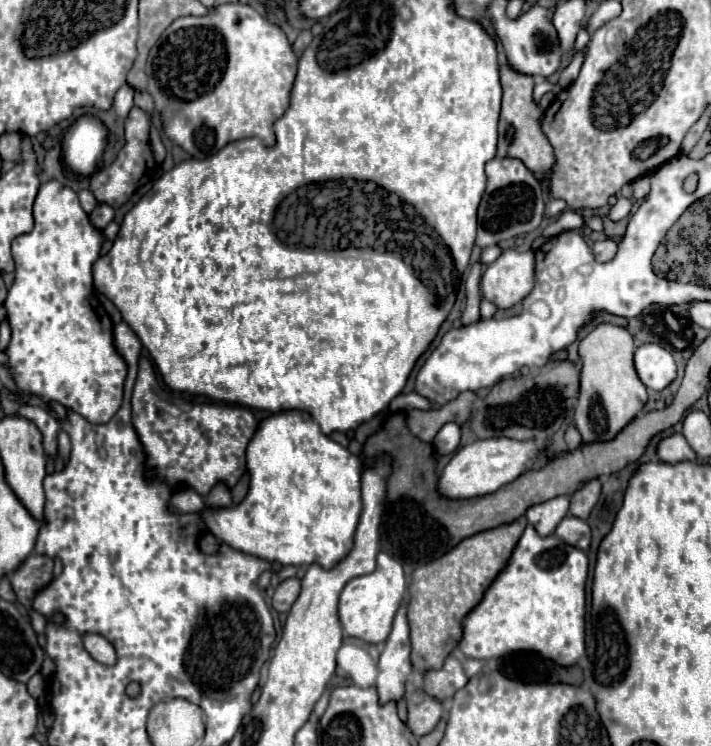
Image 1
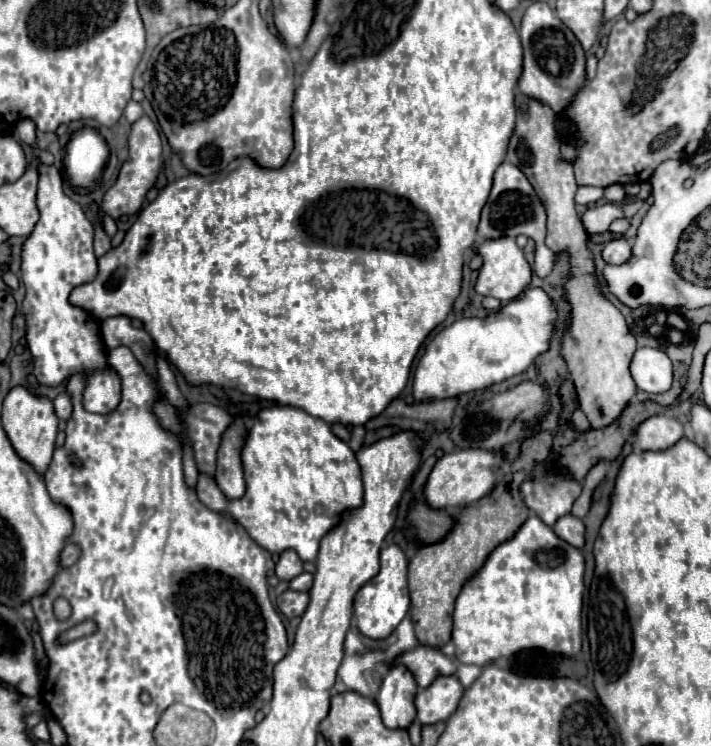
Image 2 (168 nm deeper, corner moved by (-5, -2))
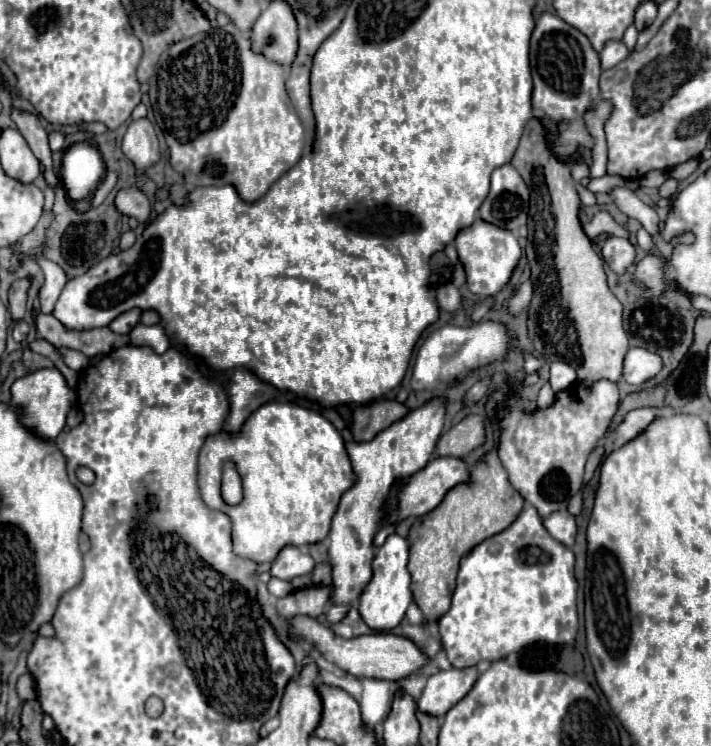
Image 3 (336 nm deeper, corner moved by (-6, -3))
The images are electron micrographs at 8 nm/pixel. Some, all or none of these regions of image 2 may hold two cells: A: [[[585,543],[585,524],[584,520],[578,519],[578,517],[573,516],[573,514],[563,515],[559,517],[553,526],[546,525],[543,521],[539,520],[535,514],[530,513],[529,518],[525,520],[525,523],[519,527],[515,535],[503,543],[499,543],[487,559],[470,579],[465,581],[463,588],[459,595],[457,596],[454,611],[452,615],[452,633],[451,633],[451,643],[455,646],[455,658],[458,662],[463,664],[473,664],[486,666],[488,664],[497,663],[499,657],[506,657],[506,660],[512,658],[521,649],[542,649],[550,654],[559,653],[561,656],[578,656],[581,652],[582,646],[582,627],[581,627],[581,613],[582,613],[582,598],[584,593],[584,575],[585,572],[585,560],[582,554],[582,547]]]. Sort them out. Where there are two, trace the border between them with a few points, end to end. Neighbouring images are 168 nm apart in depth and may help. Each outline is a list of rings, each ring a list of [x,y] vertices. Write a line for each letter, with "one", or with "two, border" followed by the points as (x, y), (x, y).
A: two, border (552, 526), (551, 528), (556, 534), (581, 550)

